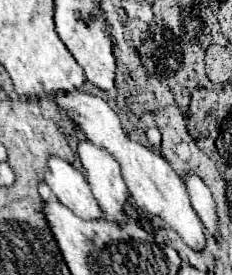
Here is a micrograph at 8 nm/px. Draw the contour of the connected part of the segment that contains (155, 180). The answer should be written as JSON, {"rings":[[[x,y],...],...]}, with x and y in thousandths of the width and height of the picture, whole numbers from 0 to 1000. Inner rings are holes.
{"rings":[[[353,327],[233,342],[233,364],[250,371],[250,385],[293,400],[293,422],[345,458],[345,473],[371,487],[371,502],[397,524],[448,538],[457,553],[474,553],[491,567],[491,582],[526,611],[526,640],[552,676],[552,698],[603,764],[698,793],[750,844],[767,844],[767,858],[828,909],[871,909],[888,895],[879,815],[871,815],[871,800],[853,800],[853,778],[819,749],[819,720],[810,720],[810,698],[802,698],[784,647],[750,625],[750,611],[690,560],[638,545],[629,531],[612,531],[595,516],[569,516],[534,487],[509,415],[457,378],[457,364],[414,356],[397,342],[371,342]]]}

